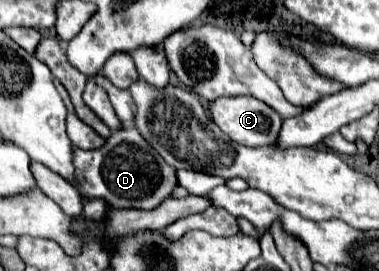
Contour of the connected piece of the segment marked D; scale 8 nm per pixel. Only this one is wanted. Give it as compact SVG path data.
M119 127L97 151L75 149L73 163L77 167L77 175L81 175L81 187L77 187L77 191L89 199L99 197L113 209L159 207L179 185L175 169L169 167L157 151L153 151L137 127Z

